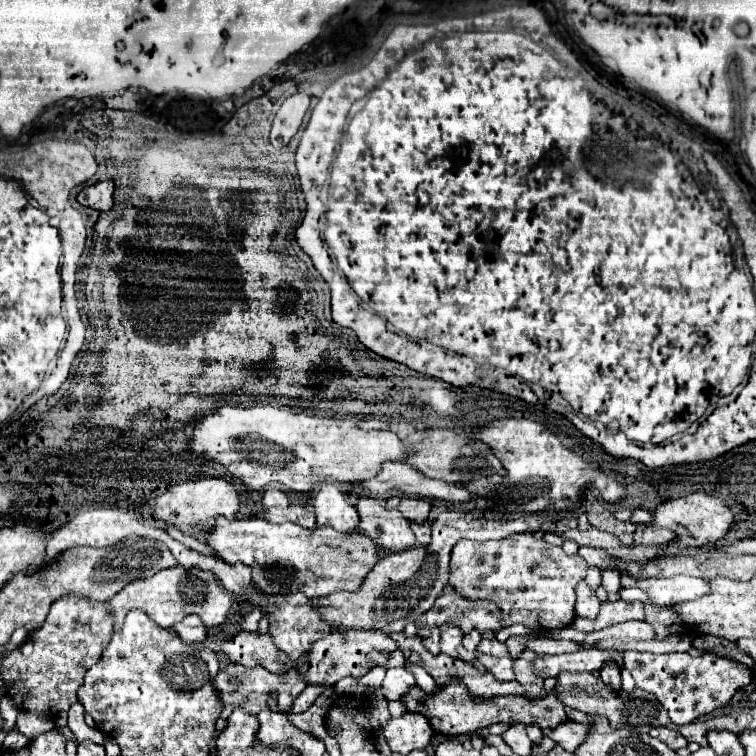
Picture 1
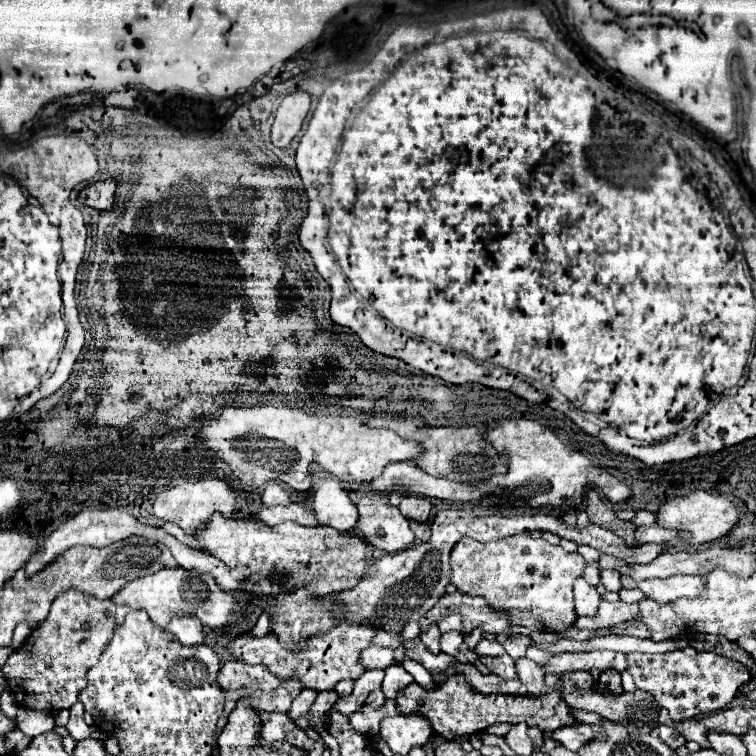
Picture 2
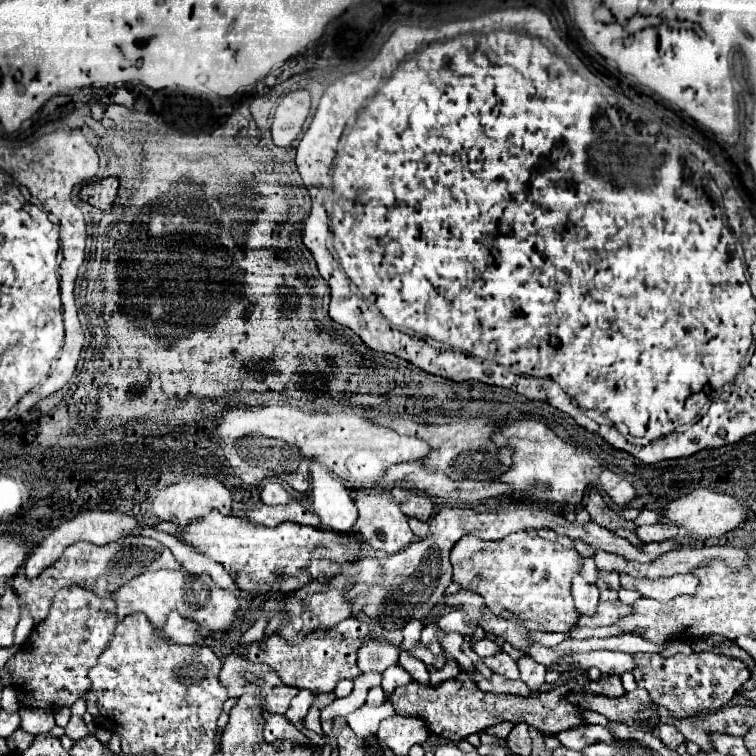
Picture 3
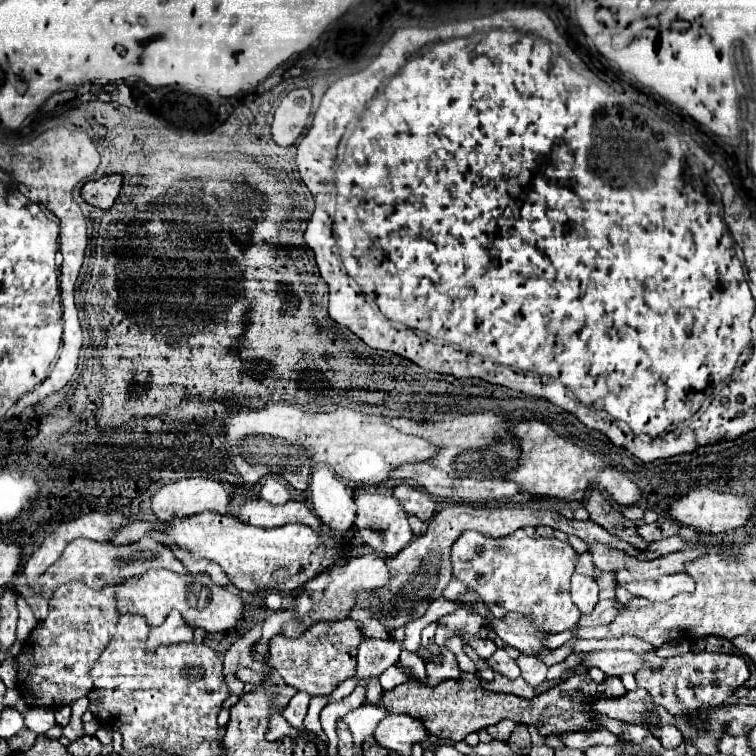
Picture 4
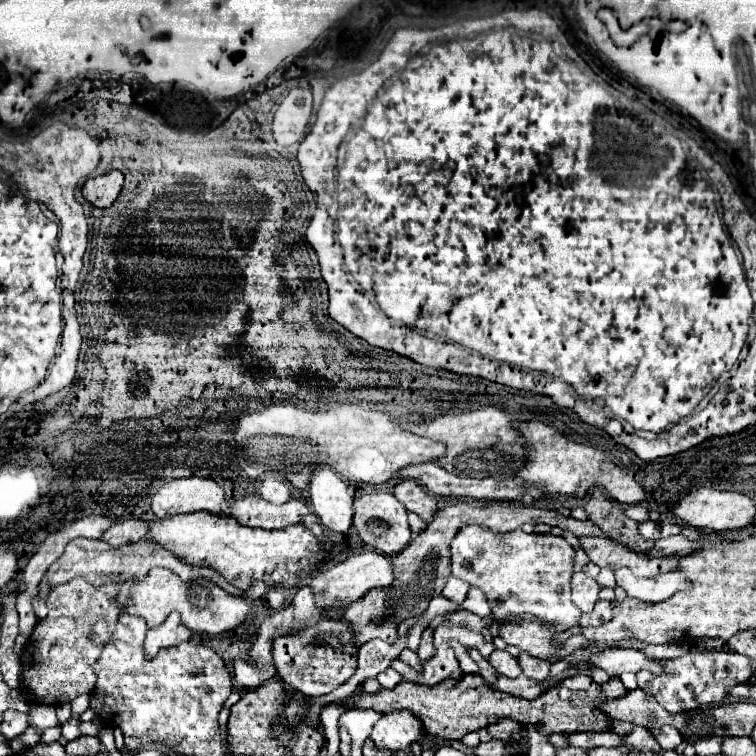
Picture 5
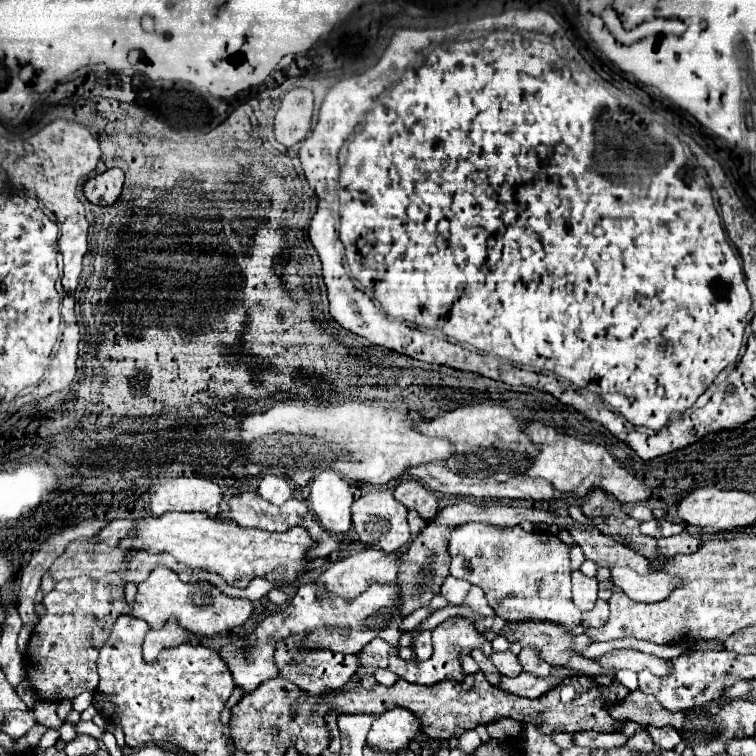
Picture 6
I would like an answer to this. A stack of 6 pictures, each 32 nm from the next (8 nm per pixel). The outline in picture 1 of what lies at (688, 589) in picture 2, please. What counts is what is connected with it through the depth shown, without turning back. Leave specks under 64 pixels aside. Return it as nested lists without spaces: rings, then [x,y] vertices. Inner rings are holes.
[[[630,576],[622,578],[622,586],[638,586],[644,590],[652,602],[664,606],[664,604],[676,604],[680,600],[694,600],[700,598],[704,592],[708,592],[708,582],[702,578],[692,576],[672,576],[672,578],[646,578],[646,580],[634,580]]]

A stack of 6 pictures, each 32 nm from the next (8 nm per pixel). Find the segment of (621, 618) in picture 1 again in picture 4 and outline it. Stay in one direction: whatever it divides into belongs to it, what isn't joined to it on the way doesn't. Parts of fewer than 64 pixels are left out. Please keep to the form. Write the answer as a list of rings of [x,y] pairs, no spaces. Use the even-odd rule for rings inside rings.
[[[600,600],[592,614],[584,614],[578,622],[578,626],[600,626],[610,624],[616,616],[616,602],[614,600]]]

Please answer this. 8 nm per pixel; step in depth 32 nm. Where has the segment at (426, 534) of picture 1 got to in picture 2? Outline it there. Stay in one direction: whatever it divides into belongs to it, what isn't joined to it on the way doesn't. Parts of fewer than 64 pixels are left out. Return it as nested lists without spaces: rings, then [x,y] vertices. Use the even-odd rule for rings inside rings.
[[[410,520],[410,528],[412,528],[412,532],[416,534],[416,538],[418,538],[418,542],[424,542],[424,540],[428,540],[428,536],[430,536],[430,526],[424,522],[416,522],[416,520]]]

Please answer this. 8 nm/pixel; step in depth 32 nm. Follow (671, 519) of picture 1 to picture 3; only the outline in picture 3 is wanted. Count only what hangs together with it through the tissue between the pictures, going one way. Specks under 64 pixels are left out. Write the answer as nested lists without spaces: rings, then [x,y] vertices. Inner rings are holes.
[[[696,488],[690,494],[672,500],[664,510],[664,518],[668,522],[688,530],[694,540],[706,540],[706,538],[718,538],[718,536],[742,526],[746,516],[748,516],[748,510],[750,508],[734,496],[718,494],[718,492],[712,492],[708,488]]]

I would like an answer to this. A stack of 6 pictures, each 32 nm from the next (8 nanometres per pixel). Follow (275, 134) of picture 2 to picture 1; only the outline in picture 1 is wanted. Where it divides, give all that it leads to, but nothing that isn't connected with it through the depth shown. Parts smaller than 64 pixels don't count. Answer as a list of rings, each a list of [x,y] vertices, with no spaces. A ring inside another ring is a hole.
[[[292,94],[284,100],[280,106],[274,122],[272,122],[272,132],[270,132],[270,142],[276,148],[288,146],[290,138],[300,130],[304,114],[308,112],[310,106],[310,96],[308,94]]]

